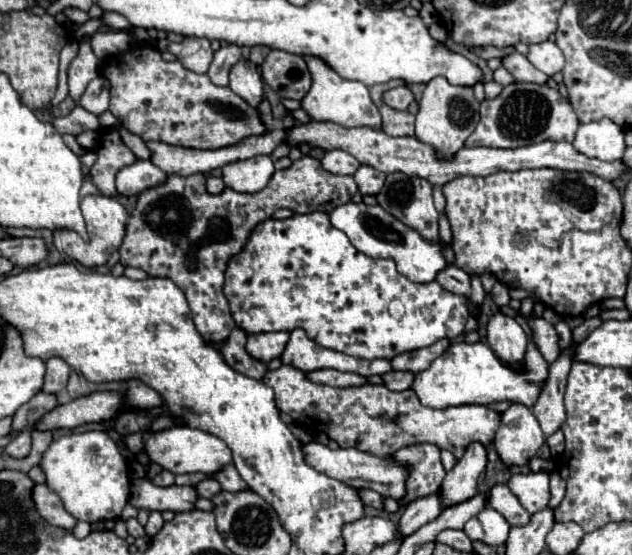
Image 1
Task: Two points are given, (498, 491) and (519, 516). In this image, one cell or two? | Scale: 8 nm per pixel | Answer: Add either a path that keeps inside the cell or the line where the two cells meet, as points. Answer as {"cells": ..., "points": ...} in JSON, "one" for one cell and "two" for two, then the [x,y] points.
{"cells":"one","points":[[503,505],[516,519]]}

